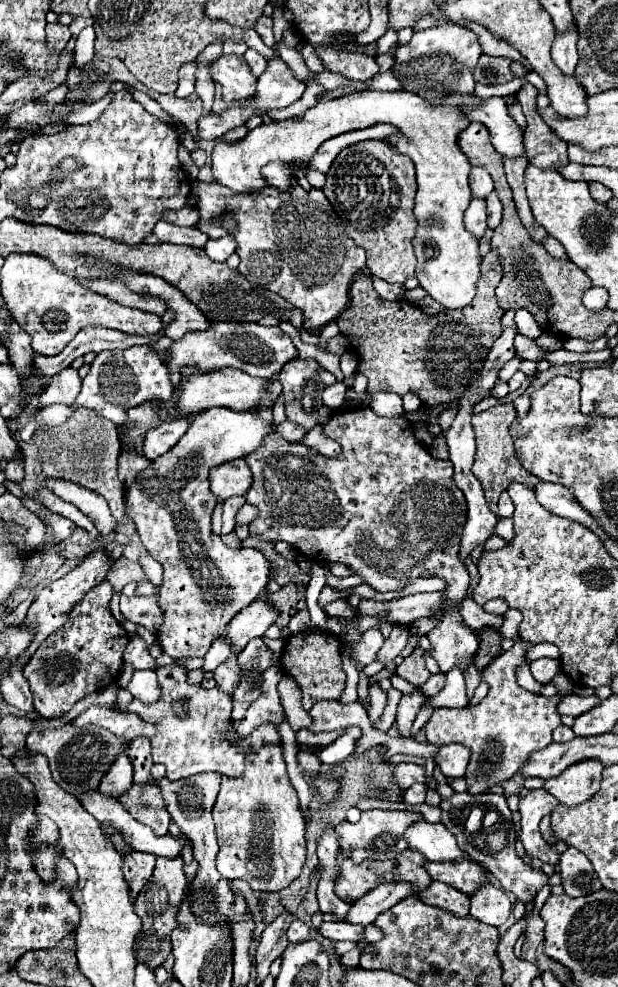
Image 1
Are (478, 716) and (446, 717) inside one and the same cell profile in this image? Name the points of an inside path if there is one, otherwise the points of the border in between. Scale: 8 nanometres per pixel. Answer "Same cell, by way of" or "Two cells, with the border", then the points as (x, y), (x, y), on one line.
Same cell, by way of (474, 732)

